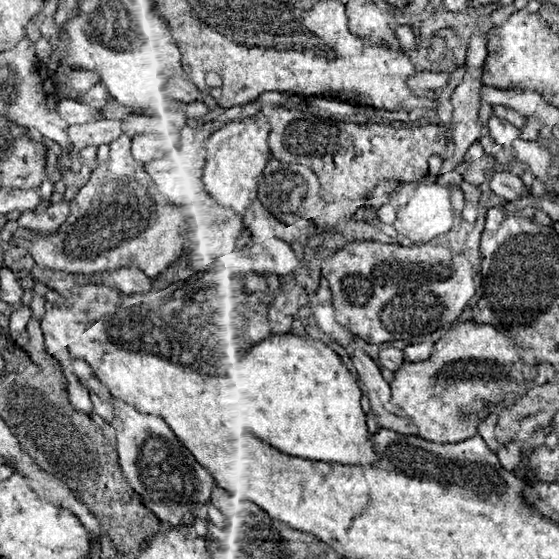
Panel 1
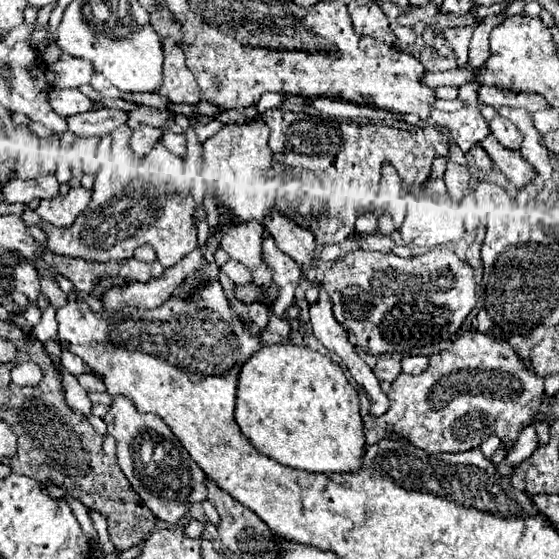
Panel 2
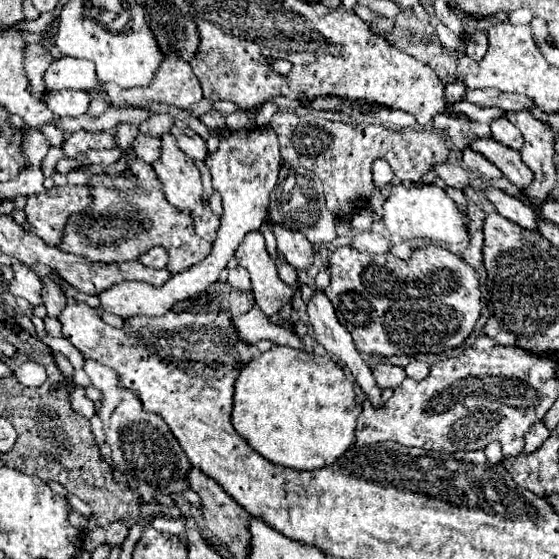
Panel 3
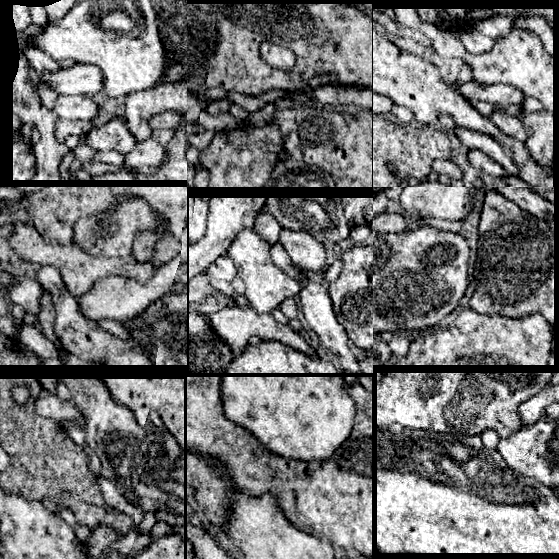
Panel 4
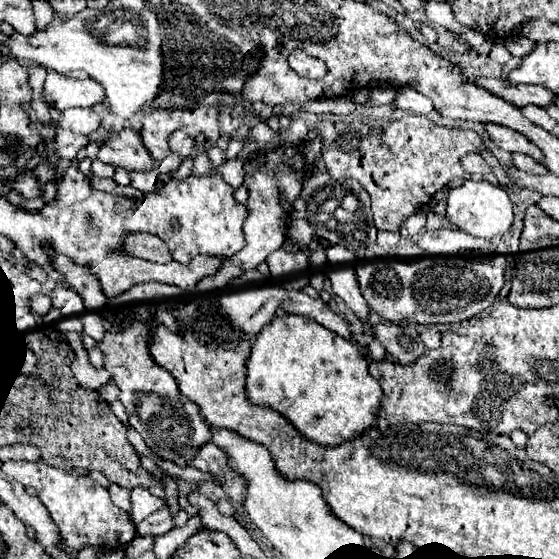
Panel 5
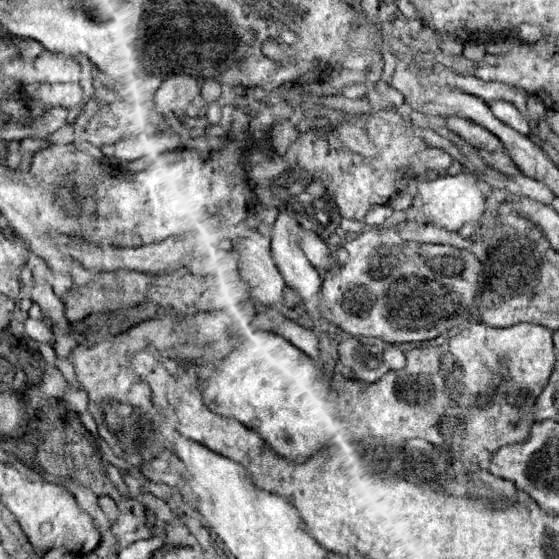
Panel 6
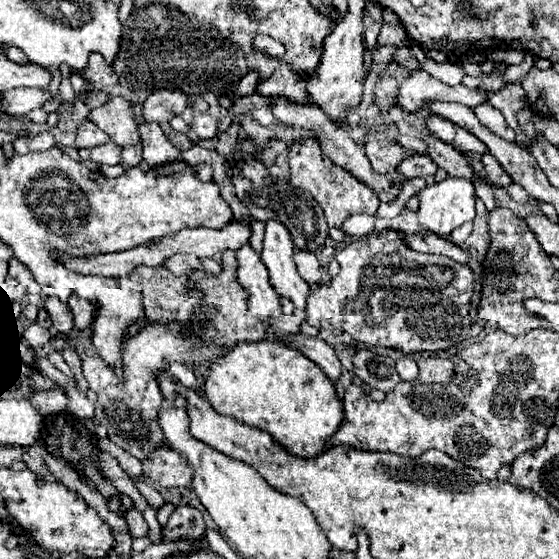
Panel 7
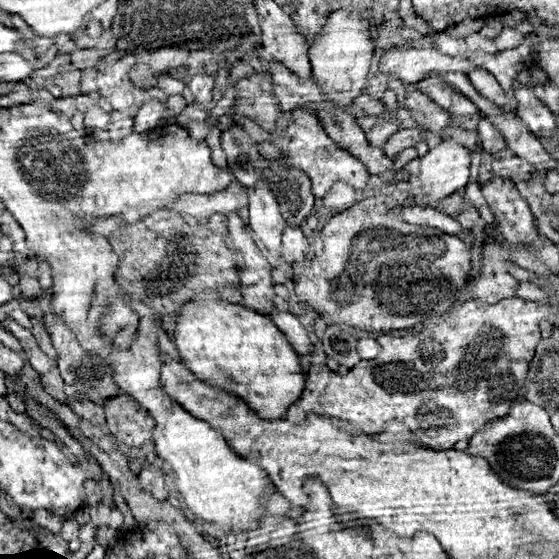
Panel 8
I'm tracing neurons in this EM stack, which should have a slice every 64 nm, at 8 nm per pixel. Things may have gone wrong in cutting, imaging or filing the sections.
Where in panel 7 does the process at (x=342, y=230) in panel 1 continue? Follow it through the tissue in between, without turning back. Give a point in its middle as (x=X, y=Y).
(x=431, y=244)

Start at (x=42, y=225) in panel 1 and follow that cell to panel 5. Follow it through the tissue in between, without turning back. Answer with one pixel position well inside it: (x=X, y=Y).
(x=199, y=217)

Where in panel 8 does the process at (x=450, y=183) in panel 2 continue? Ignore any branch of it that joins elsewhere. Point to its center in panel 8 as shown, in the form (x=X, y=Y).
(x=400, y=140)

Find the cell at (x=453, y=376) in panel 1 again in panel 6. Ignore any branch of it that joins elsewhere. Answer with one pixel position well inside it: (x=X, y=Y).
(x=477, y=392)

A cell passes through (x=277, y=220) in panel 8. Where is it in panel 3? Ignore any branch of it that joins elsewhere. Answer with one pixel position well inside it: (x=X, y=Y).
(x=334, y=337)

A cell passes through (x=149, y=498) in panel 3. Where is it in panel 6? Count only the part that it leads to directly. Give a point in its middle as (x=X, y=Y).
(x=130, y=426)

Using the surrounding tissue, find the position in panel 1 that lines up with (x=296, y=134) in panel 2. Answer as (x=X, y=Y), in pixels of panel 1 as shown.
(x=293, y=134)

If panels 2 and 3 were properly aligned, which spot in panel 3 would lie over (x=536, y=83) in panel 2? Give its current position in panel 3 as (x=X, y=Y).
(x=534, y=86)

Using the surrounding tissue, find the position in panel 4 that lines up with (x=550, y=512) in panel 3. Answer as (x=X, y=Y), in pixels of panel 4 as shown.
(x=546, y=497)

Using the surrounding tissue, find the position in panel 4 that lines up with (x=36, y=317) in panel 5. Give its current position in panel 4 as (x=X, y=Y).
(x=12, y=294)

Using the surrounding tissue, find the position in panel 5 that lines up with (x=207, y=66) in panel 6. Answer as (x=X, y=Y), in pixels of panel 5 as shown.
(x=236, y=84)

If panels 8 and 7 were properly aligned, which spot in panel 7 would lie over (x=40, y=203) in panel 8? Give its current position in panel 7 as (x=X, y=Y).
(x=46, y=243)

